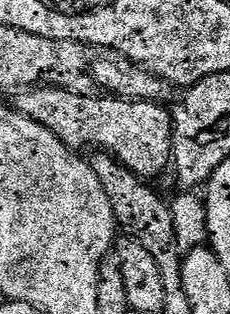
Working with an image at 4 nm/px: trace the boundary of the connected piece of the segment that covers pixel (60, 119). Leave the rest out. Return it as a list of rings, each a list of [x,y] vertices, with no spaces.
[[[47,87],[39,88],[37,91],[28,91],[19,98],[20,106],[18,106],[19,112],[31,121],[35,121],[37,124],[44,126],[44,128],[49,129],[64,146],[72,151],[81,151],[80,149],[96,149],[92,151],[99,151],[101,154],[113,157],[113,159],[118,162],[119,165],[124,166],[124,168],[129,169],[136,177],[141,179],[149,179],[148,177],[156,177],[164,168],[169,168],[172,159],[172,118],[170,116],[169,110],[166,108],[162,109],[158,105],[154,105],[151,100],[137,99],[134,101],[125,101],[123,99],[104,99],[108,101],[91,101],[88,97],[80,97],[84,95],[77,95],[72,91],[65,91],[63,89],[50,89]]]

